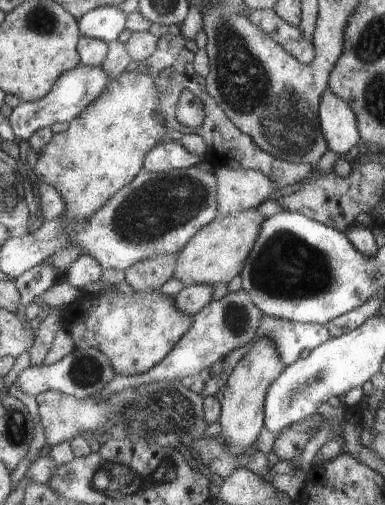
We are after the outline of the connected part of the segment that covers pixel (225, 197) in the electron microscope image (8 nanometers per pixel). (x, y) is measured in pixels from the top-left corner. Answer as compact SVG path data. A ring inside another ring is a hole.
M214 169L218 180L218 214L233 215L256 209L277 189L269 176L256 169Z

